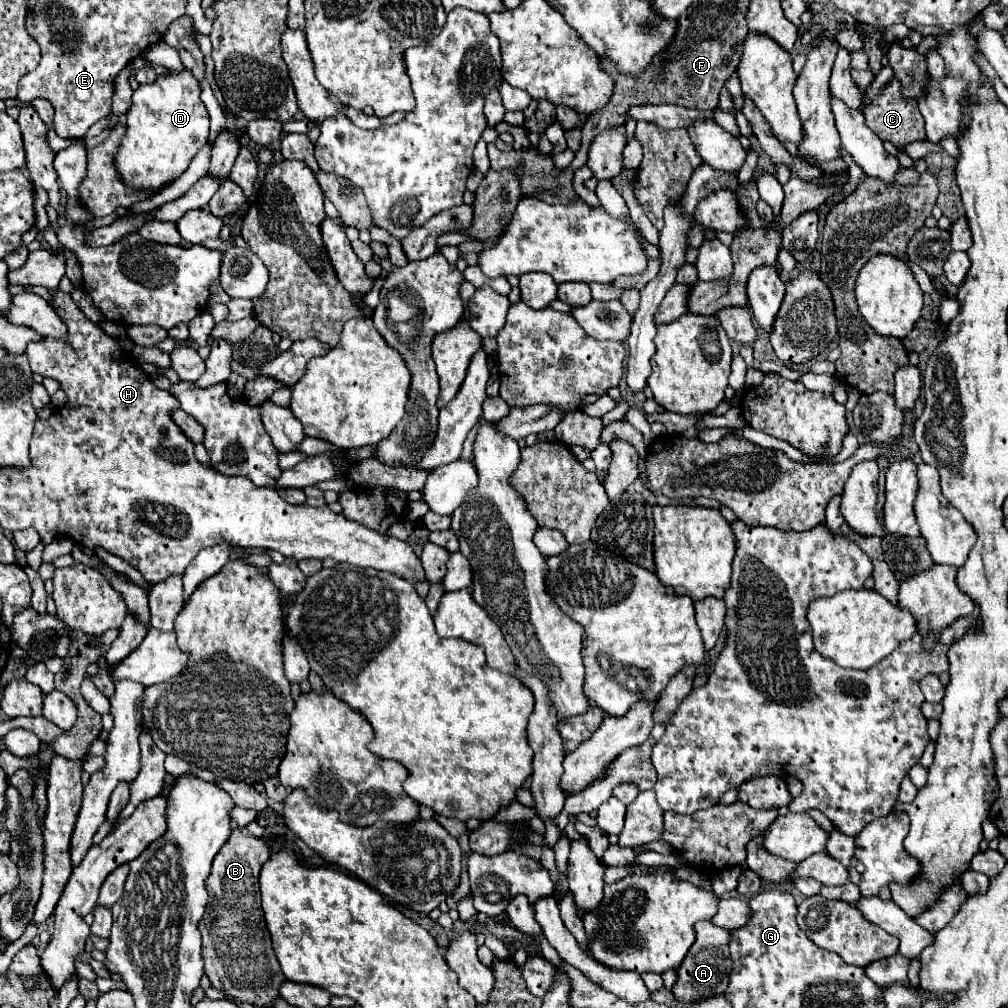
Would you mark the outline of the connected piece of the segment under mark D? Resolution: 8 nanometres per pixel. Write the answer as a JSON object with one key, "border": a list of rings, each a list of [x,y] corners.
{"border":[[[188,69],[182,73],[170,73],[170,77],[158,77],[154,85],[140,85],[134,95],[132,95],[132,107],[128,111],[126,119],[126,133],[116,149],[114,155],[114,167],[120,175],[120,181],[126,183],[132,189],[138,191],[160,191],[174,179],[178,179],[194,159],[194,155],[206,145],[208,141],[208,131],[210,131],[210,117],[200,101],[200,85],[192,77]]]}

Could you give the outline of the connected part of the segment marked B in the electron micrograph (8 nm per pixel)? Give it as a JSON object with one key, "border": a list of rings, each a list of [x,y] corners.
{"border":[[[232,827],[228,843],[224,843],[212,863],[212,875],[206,881],[210,899],[198,925],[202,933],[206,975],[210,977],[212,987],[224,991],[234,1001],[238,999],[260,1007],[270,1007],[274,999],[278,999],[278,987],[286,981],[280,963],[276,961],[260,907],[258,875],[268,857],[270,847],[266,839],[254,837],[242,827]]]}

